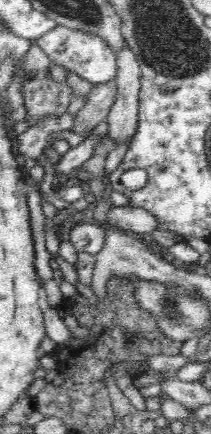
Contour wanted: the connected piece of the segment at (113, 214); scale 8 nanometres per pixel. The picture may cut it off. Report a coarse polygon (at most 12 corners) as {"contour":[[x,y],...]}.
{"contour":[[132,205],[112,206],[105,223],[136,234],[151,233],[156,216]]}

